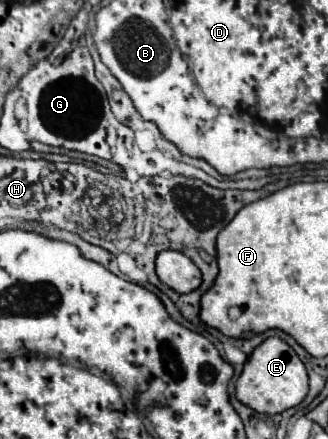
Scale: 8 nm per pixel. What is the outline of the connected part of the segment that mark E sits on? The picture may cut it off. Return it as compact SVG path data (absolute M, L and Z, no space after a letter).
M268 337L264 339L248 357L238 381L236 381L236 397L242 401L246 407L274 415L282 413L290 407L296 407L308 393L308 375L306 367L296 355L296 351L284 343L280 337Z

